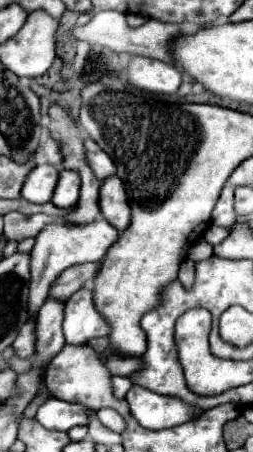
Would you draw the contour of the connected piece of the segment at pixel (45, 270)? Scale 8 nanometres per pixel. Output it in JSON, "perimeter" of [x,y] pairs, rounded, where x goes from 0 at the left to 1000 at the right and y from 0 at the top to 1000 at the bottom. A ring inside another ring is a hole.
{"perimeter":[[[375,489],[360,498],[241,498],[241,493],[194,493],[178,498],[154,520],[138,524],[146,538],[123,551],[123,635],[115,635],[115,692],[146,692],[170,666],[194,653],[202,631],[225,622],[241,600],[289,586],[328,586],[352,580],[395,577],[470,524],[470,511],[431,498],[423,489]]]}

